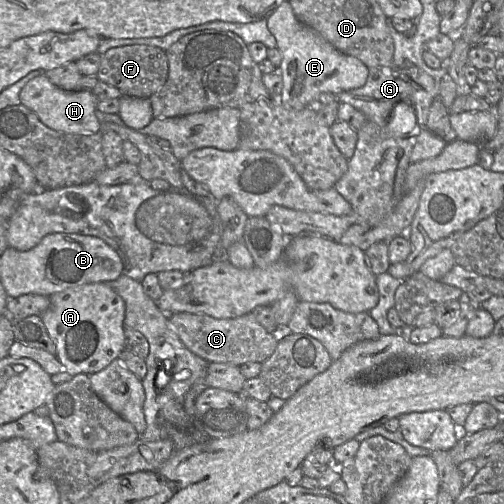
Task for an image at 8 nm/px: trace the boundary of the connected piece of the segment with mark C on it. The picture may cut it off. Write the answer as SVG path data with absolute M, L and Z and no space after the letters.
M178 312L167 314L169 323L177 333L184 345L197 356L205 359L209 363L230 363L240 366L247 362L262 363L268 359L275 351L278 343L279 333L270 333L261 326L252 313L237 318L214 318L200 313Z

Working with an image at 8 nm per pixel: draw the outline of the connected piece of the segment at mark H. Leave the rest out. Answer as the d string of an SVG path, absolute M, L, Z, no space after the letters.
M41 73L31 79L20 92L20 104L33 111L47 127L71 134L94 134L101 132L101 123L96 117L99 100L92 91L65 91L55 86Z

